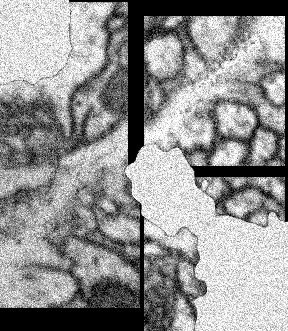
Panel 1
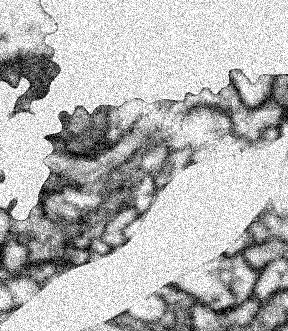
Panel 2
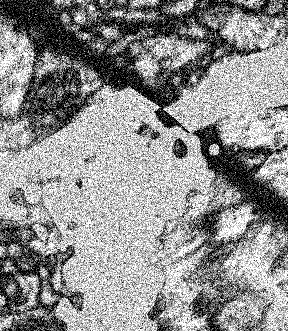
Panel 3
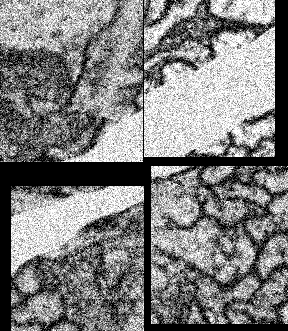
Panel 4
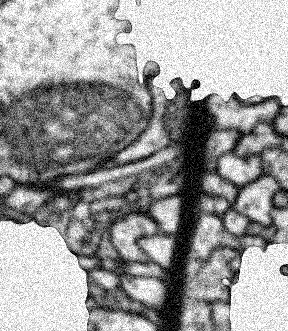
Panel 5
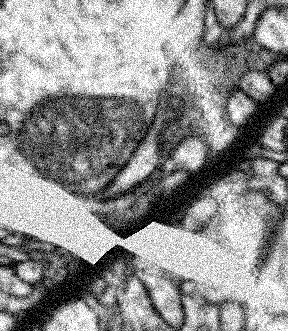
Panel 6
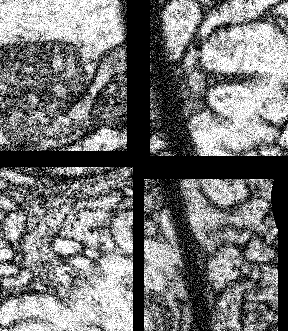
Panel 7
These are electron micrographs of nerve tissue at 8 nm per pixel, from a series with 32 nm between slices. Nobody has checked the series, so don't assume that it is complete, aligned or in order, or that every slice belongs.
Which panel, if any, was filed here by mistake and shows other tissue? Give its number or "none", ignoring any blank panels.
3

